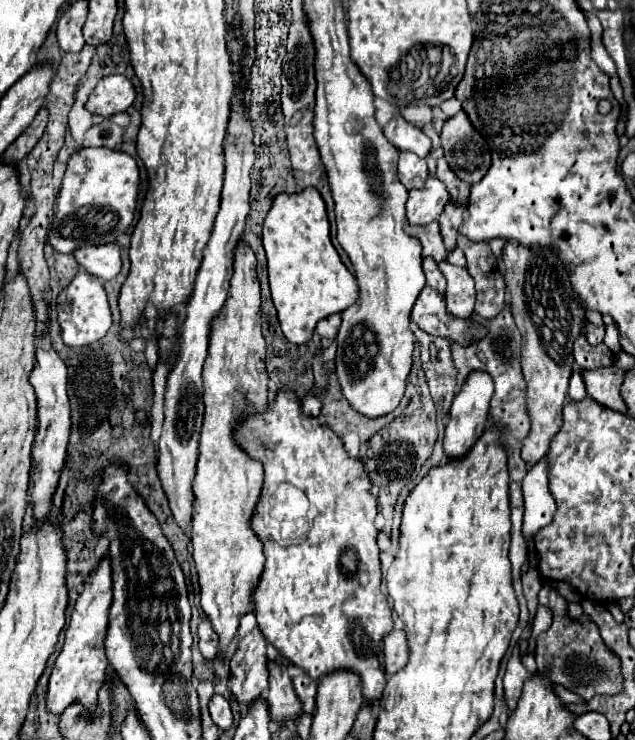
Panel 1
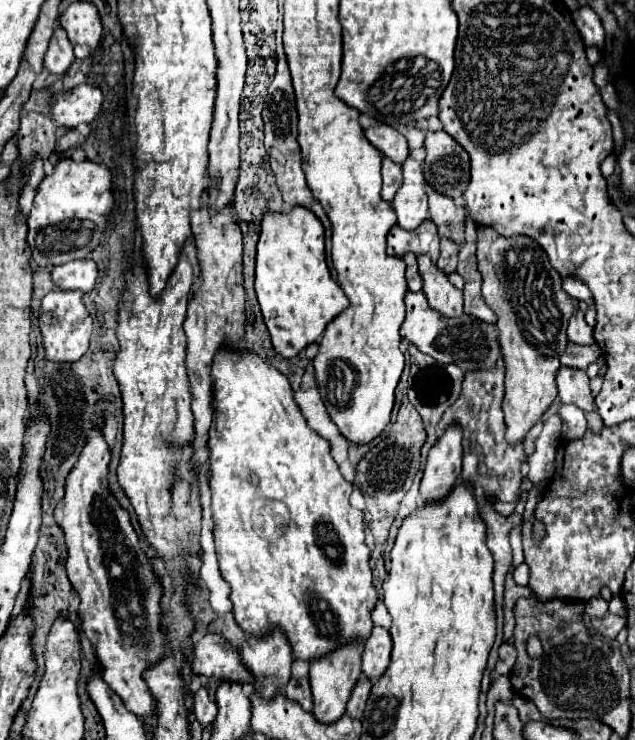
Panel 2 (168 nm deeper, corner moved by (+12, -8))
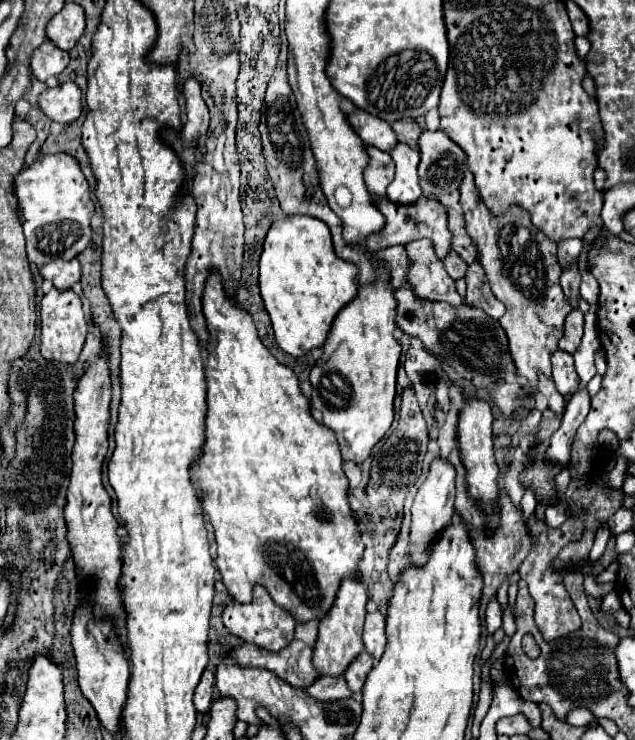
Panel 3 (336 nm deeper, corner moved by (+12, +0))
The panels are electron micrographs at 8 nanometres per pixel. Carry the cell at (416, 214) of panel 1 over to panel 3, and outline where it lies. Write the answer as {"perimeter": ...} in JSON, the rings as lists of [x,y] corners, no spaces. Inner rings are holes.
{"perimeter":[[[398,142],[392,150],[390,156],[396,164],[396,176],[390,182],[386,196],[396,202],[396,204],[412,204],[420,198],[422,190],[418,184],[418,162],[420,154],[412,150],[408,144]]]}

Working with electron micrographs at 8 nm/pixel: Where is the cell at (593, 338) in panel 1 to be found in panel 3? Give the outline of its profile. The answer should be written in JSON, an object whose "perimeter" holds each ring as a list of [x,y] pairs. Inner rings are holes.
{"perimeter":[[[578,262],[566,266],[566,268],[562,270],[562,276],[560,276],[560,286],[562,286],[566,298],[570,300],[570,304],[572,304],[574,308],[578,306],[578,298],[580,298],[580,292],[578,292],[578,288],[580,288],[580,278],[582,278],[582,276],[580,276],[580,270],[578,270]]]}

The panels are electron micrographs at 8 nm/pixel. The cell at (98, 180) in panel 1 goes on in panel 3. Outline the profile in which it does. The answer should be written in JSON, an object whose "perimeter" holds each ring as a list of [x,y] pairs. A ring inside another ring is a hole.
{"perimeter":[[[52,154],[38,158],[32,166],[26,166],[14,178],[14,194],[20,206],[20,220],[26,236],[26,250],[30,262],[42,266],[40,276],[44,280],[50,280],[54,288],[72,288],[80,280],[80,262],[76,260],[76,256],[90,242],[90,218],[94,214],[90,188],[76,158],[68,154]]]}

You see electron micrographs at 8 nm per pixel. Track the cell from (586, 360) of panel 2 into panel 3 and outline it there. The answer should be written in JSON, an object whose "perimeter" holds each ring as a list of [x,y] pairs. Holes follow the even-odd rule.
{"perimeter":[[[572,310],[570,316],[566,318],[564,336],[558,342],[558,348],[560,350],[572,354],[580,346],[580,340],[582,340],[582,324],[584,324],[584,314],[580,310]]]}

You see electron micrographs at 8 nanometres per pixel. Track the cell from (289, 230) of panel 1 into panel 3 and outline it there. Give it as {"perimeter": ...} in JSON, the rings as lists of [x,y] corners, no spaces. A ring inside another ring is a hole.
{"perimeter":[[[288,216],[286,220],[274,222],[266,236],[260,256],[260,294],[272,320],[276,344],[286,354],[298,358],[312,348],[320,348],[326,342],[336,314],[356,298],[358,270],[356,266],[352,266],[352,262],[344,262],[336,256],[336,252],[332,250],[330,230],[328,226],[324,226],[324,222],[308,216]]]}

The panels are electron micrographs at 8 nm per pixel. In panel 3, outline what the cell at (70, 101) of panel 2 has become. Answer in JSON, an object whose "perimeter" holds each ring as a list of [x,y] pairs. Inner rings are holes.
{"perimeter":[[[74,82],[58,84],[56,88],[48,88],[38,96],[40,110],[54,122],[70,124],[82,114],[82,94]]]}

